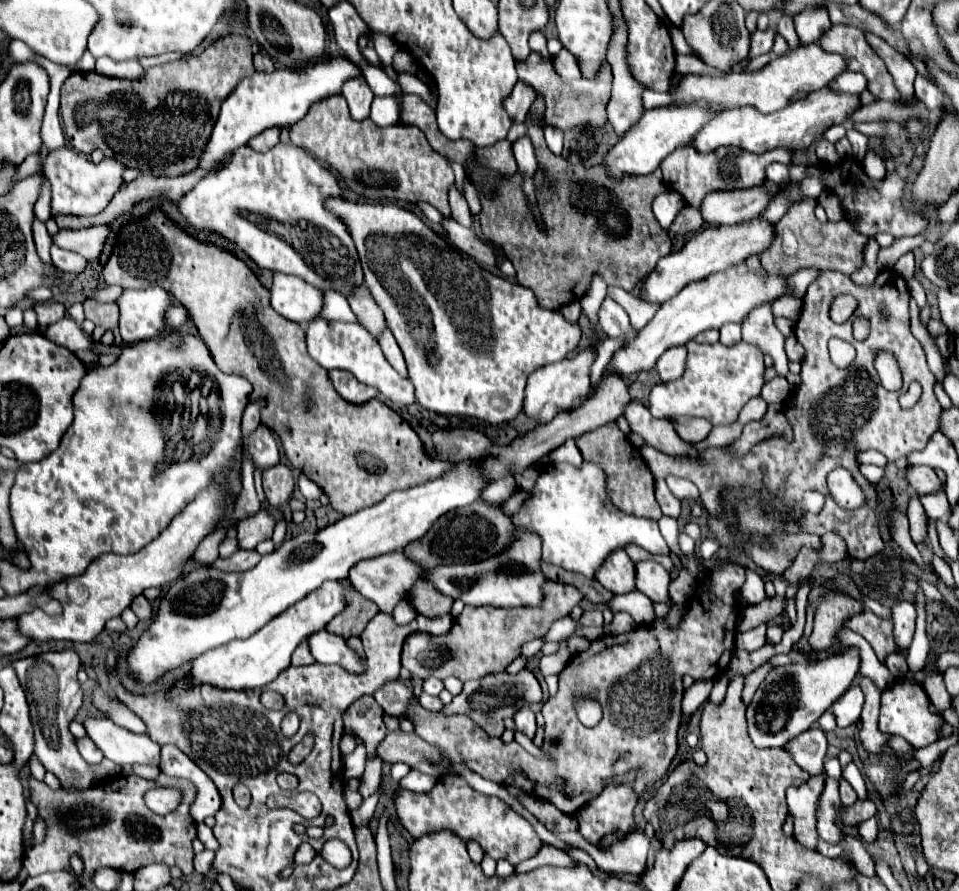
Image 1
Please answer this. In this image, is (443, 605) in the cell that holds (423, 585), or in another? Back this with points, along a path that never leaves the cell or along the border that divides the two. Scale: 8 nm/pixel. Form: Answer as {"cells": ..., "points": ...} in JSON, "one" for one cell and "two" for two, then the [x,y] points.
{"cells":"one","points":[[434,597]]}

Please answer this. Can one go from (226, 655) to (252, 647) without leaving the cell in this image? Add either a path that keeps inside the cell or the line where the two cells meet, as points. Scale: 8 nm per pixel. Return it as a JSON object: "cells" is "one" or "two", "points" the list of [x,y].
{"cells":"one","points":[[239,652]]}

